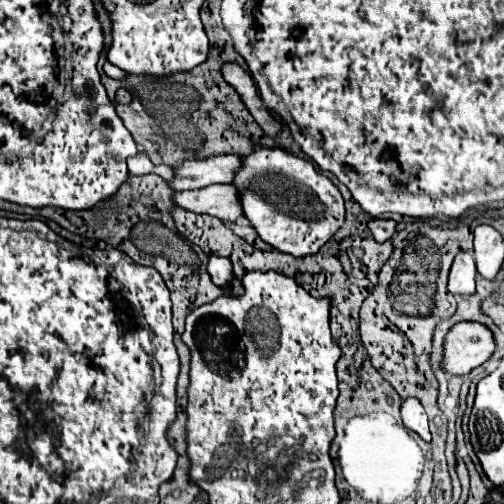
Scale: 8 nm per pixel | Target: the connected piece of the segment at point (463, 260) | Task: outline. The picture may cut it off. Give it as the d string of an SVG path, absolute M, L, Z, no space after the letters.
M459 253L449 271L449 291L453 295L473 295L475 293L475 261L473 253Z

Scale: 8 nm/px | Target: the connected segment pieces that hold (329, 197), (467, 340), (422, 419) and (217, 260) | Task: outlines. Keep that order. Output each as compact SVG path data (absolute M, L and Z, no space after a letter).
M257 147L255 153L241 157L243 167L239 169L233 185L241 191L243 197L243 211L247 213L249 223L255 227L259 237L273 245L275 249L283 253L291 253L295 257L317 253L319 247L323 247L343 225L345 221L345 205L339 189L325 177L315 171L315 165L311 161L299 159L297 155L291 155L279 147Z
M463 321L463 323L453 325L445 337L443 367L451 375L467 375L471 369L483 365L493 355L493 351L495 351L495 337L489 331L489 327L485 327L483 323L475 323L475 321Z
M409 397L409 399L405 399L401 403L401 419L403 419L405 427L415 431L423 441L431 441L431 433L429 433L429 425L427 425L427 415L425 415L425 409L423 409L419 399Z
M209 257L207 271L209 271L213 283L219 285L219 287L229 285L231 279L233 279L233 265L227 257Z

